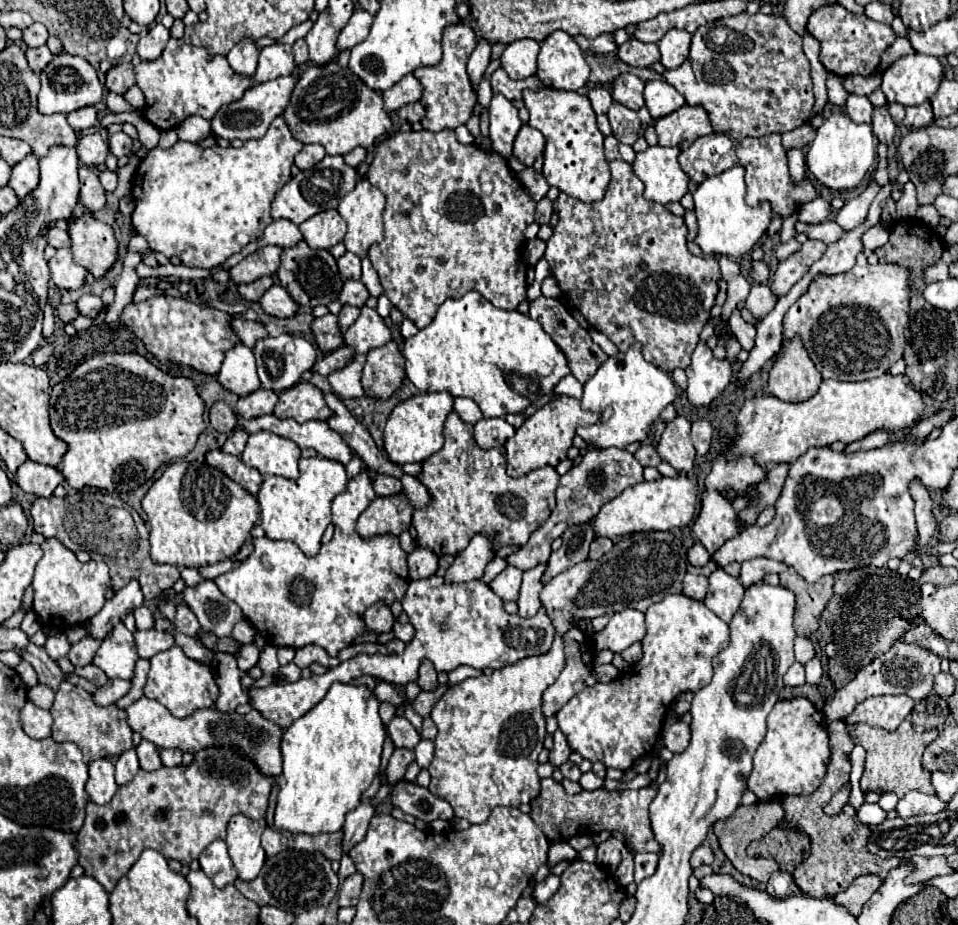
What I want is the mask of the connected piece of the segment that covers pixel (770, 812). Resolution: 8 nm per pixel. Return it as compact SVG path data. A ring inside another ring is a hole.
M769 800L769 802L757 802L757 804L751 804L751 806L739 806L739 810L725 822L715 822L713 824L713 830L715 830L715 836L719 838L719 846L721 850L725 852L725 856L731 860L731 864L745 876L751 876L755 878L757 882L765 884L769 880L769 876L779 870L779 864L771 858L749 858L745 854L745 848L749 842L753 840L759 840L763 838L767 832L771 832L779 820L785 816L781 804L777 804L775 800Z

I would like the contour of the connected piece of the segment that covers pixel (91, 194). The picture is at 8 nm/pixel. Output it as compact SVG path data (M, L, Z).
M79 166L79 182L81 192L79 200L87 208L87 212L97 212L105 206L105 190L97 178L97 172L89 166Z

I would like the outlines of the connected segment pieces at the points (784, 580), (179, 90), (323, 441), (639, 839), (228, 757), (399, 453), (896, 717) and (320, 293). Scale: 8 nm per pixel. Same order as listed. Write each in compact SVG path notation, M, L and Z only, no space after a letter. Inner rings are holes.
M793 568L779 574L779 584L793 590L797 598L795 630L799 636L811 636L819 628L821 612L833 596L833 576L823 576L819 582L805 582Z
M171 38L157 60L135 64L137 86L145 94L143 118L159 130L173 130L189 116L201 116L211 120L215 112L229 102L239 100L251 86L251 80L235 74L225 56L207 60L205 48L189 46L183 40Z
M239 416L239 424L249 434L259 430L269 430L277 436L293 440L299 448L313 448L321 456L343 462L343 464L349 464L353 456L353 448L341 438L339 432L331 430L323 420L309 420L309 422L297 424L295 420L279 420L275 416L261 416L253 420L243 420Z
M553 778L541 780L539 794L531 800L531 818L533 822L545 832L551 842L565 842L577 834L599 834L601 830L619 832L633 842L635 852L661 852L661 844L657 844L649 820L649 804L657 796L653 788L639 788L639 790L623 790L623 792L609 792L609 790L593 790L593 792L579 792L569 796L561 784Z
M227 748L199 750L189 766L175 766L175 768L163 766L155 772L139 770L137 776L127 786L121 786L115 792L109 804L105 806L97 806L93 802L87 804L85 824L75 840L75 850L79 852L79 864L83 866L85 874L95 878L107 892L113 892L119 878L137 862L141 852L147 848L161 852L167 860L179 860L181 864L191 864L213 840L225 838L225 828L233 814L245 814L251 820L263 818L273 782L275 780L271 776L263 776L253 762L241 758L235 750L227 750Z
M449 392L437 394L419 394L403 400L389 414L385 424L385 454L395 464L423 462L443 446L443 424L447 414L453 410L453 396Z
M877 696L855 706L853 714L847 716L845 724L869 724L885 730L895 730L913 710L913 700L909 696Z
M299 242L293 248L285 248L281 254L281 266L277 270L277 278L281 286L293 296L293 300L301 306L319 306L319 304L331 304L339 298L339 292L343 288L343 280L337 270L335 258L327 250L313 250L307 246L307 242Z

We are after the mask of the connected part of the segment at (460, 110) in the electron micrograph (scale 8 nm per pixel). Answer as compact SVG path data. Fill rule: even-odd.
M449 24L449 28L445 28L445 36L443 36L441 64L437 64L437 68L417 68L417 72L413 72L413 76L419 78L423 84L421 104L425 106L427 114L421 120L421 124L425 130L431 130L431 132L439 132L443 128L453 130L471 118L473 106L477 102L477 94L473 92L473 88L469 84L465 66L467 66L471 52L475 50L475 44L477 42L475 42L475 34L471 28L467 28L463 24Z

